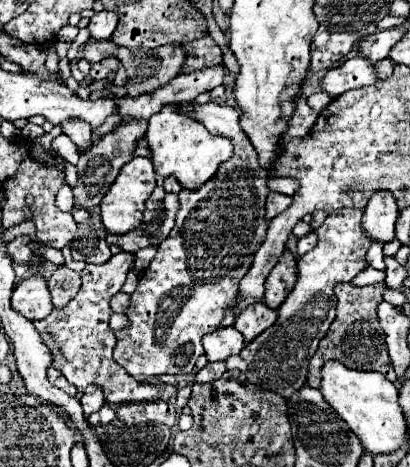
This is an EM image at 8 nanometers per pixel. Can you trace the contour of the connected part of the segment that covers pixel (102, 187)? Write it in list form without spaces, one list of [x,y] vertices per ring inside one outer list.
[[[139,120],[139,124],[127,124],[127,128],[117,128],[115,132],[105,134],[89,152],[81,154],[81,160],[77,164],[79,180],[77,180],[77,186],[73,188],[75,202],[81,208],[89,210],[101,202],[101,198],[107,194],[107,188],[113,184],[115,176],[119,174],[119,168],[123,166],[123,162],[133,158],[131,152],[137,146],[135,140],[139,140],[139,136],[145,136],[145,128],[147,128],[147,120]]]

